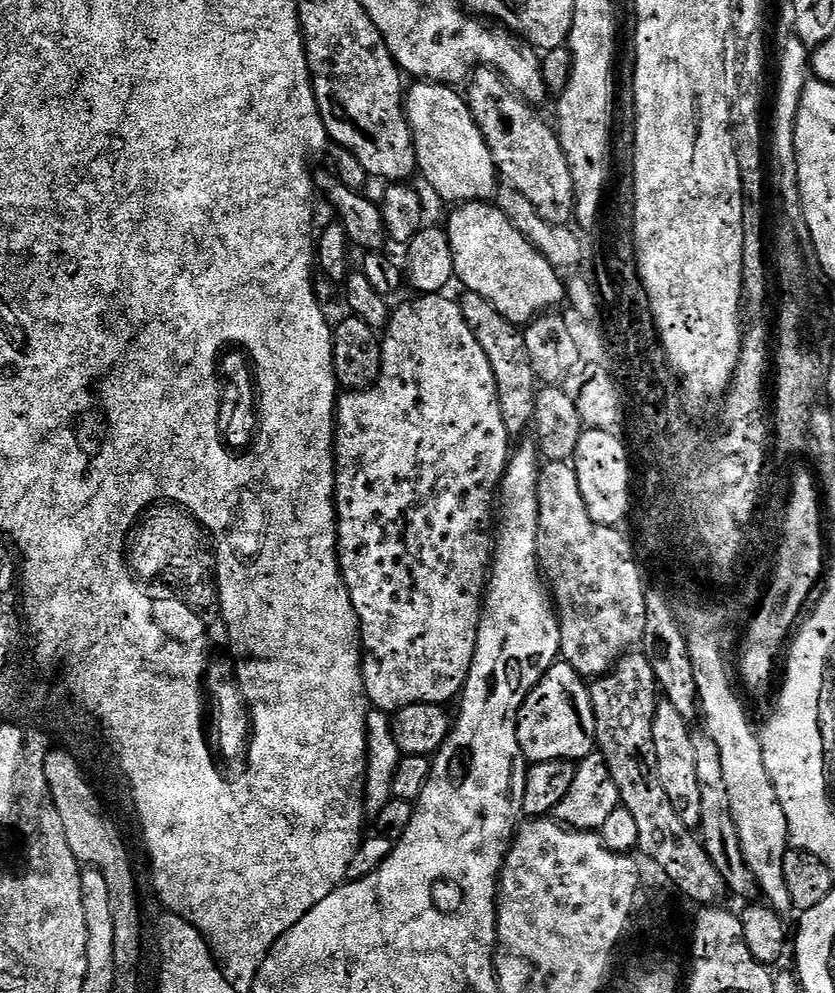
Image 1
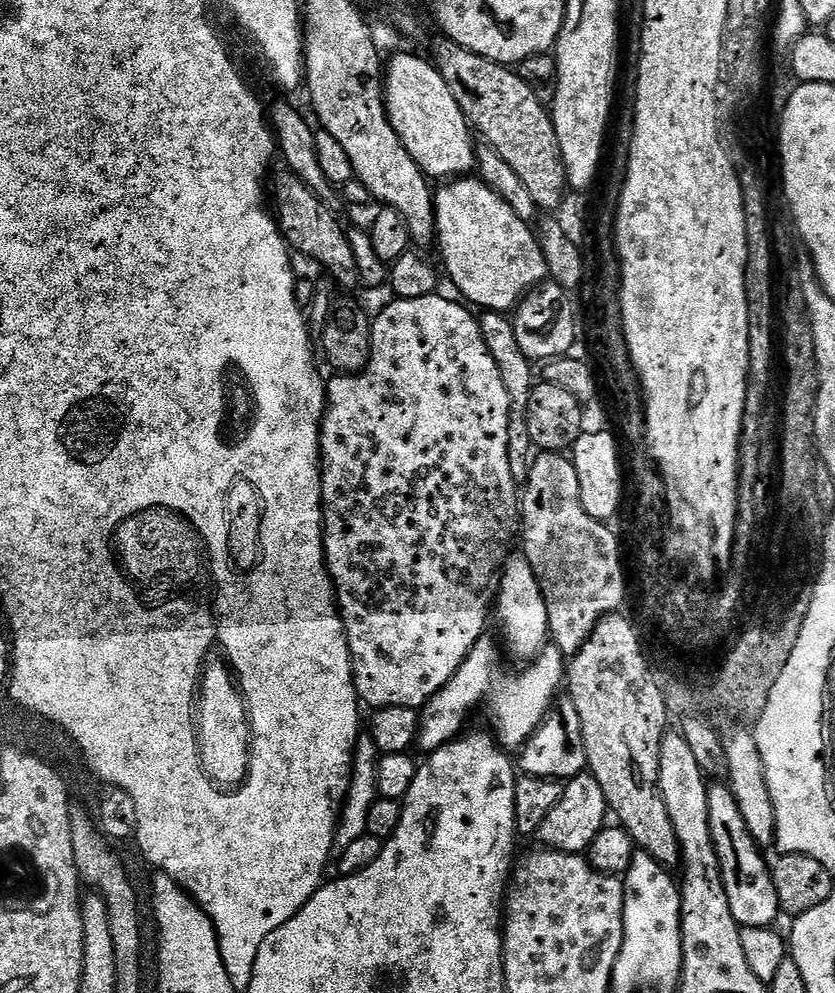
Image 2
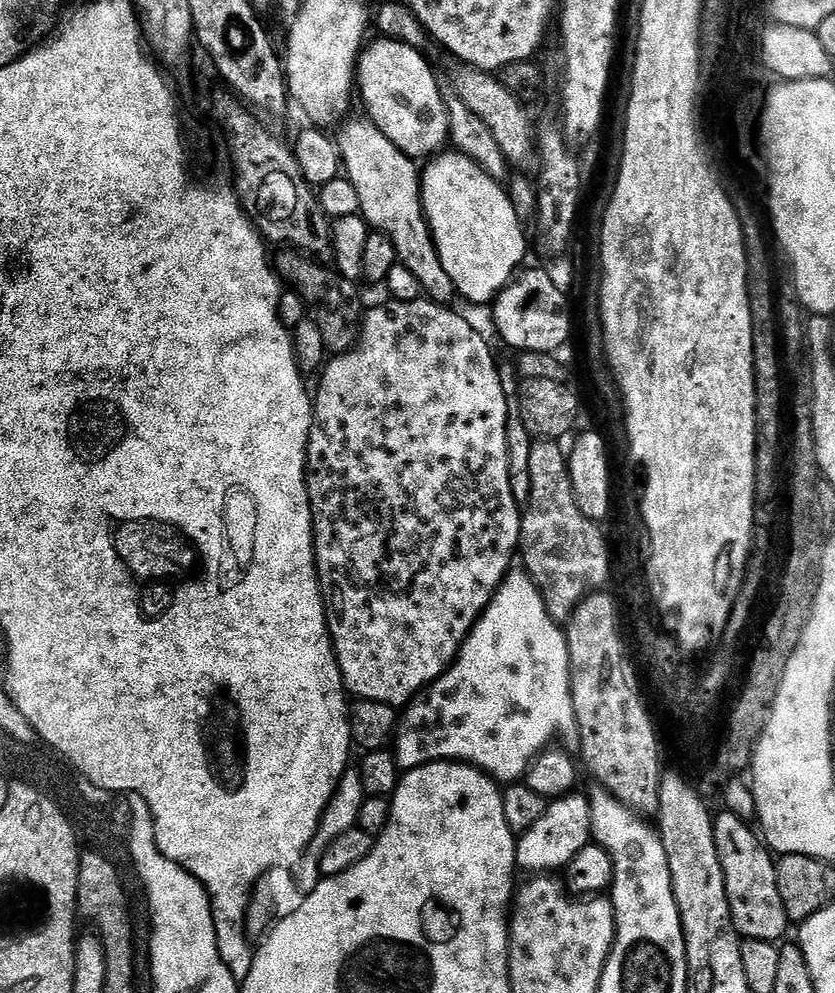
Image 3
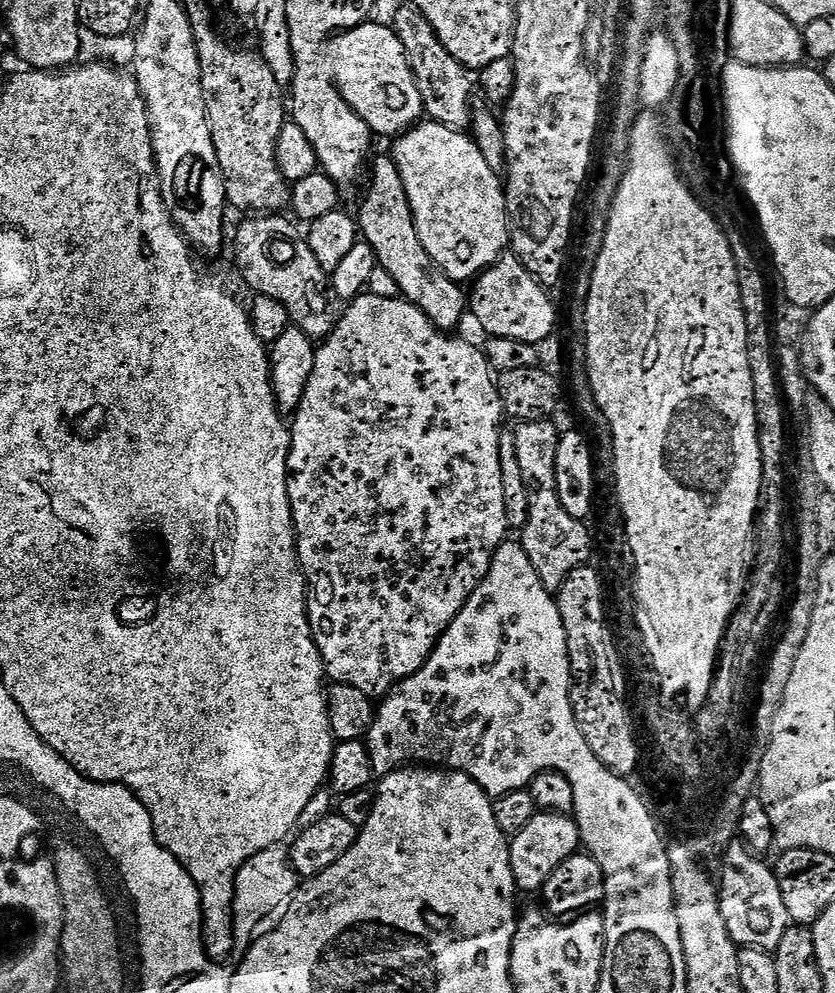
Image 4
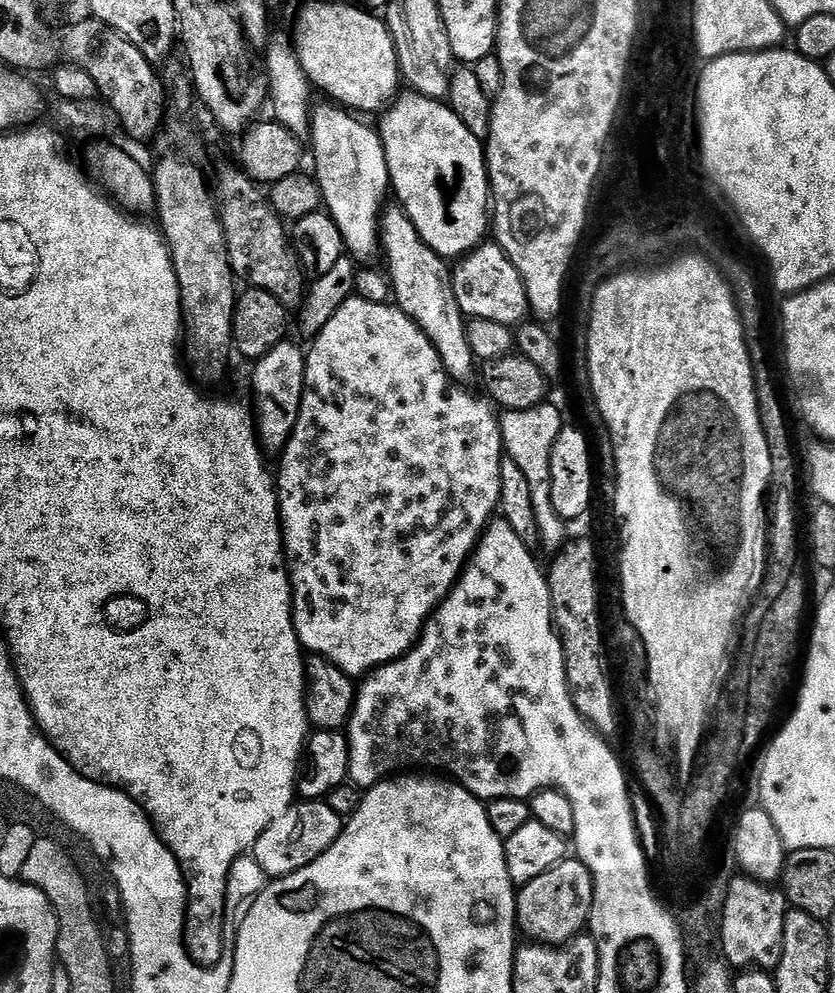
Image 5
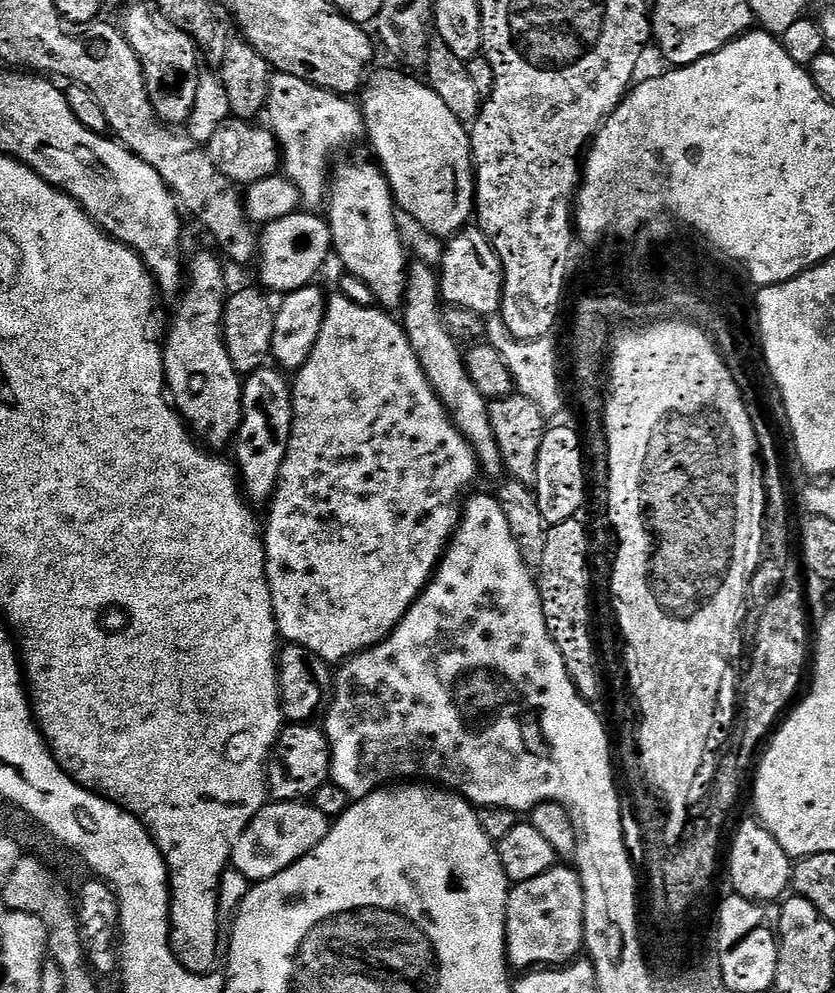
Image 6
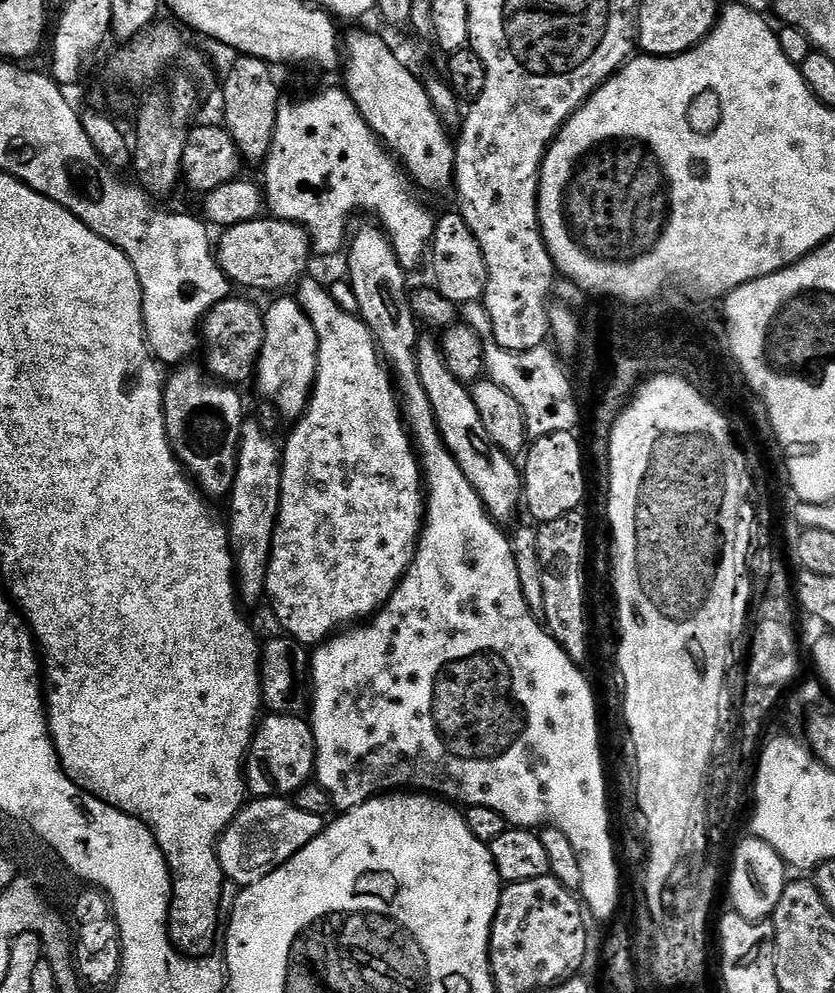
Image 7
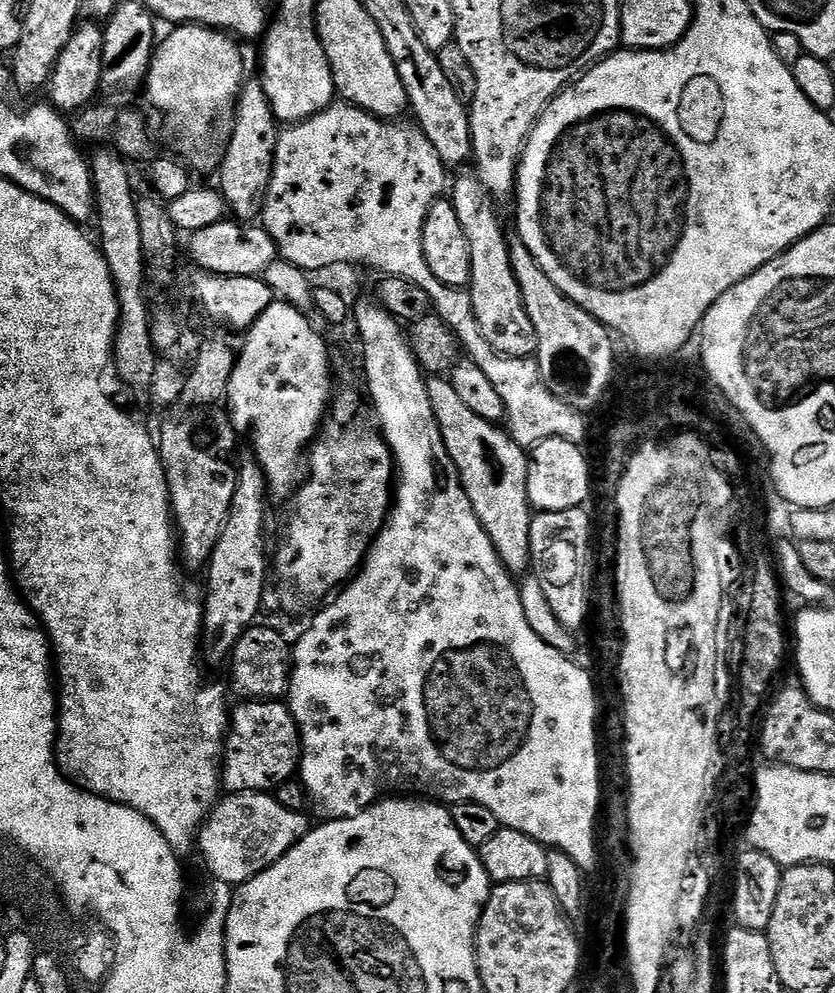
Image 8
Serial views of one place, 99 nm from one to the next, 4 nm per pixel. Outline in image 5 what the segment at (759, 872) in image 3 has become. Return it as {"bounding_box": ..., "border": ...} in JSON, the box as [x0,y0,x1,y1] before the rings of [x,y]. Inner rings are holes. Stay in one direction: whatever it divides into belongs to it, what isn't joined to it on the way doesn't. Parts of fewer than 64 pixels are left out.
{"bounding_box":[718,874,790,970],"border":[[[740,874],[733,879],[722,914],[718,944],[724,947],[723,959],[736,970],[775,970],[782,958],[784,918],[790,911],[783,891]]]}

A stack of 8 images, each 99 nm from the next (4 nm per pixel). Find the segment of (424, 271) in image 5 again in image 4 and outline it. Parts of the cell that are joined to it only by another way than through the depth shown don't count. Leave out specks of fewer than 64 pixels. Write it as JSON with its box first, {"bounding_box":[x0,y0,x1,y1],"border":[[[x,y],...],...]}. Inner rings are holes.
{"bounding_box":[358,154,466,333],"border":[[[384,154],[370,164],[372,177],[368,180],[368,193],[360,204],[358,213],[359,235],[363,243],[370,245],[376,255],[376,263],[390,274],[399,288],[399,295],[409,300],[435,328],[451,333],[460,324],[460,315],[466,312],[466,292],[459,283],[451,280],[432,261],[430,254],[418,238],[416,220],[406,194],[406,186],[398,174],[398,168],[391,155]]]}

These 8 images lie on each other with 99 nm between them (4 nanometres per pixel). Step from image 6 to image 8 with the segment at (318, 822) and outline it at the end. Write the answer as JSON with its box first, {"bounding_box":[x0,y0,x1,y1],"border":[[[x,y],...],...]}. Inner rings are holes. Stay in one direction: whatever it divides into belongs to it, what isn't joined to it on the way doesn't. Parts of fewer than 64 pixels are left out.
{"bounding_box":[197,793,310,886],"border":[[[229,793],[225,797],[221,797],[208,813],[197,837],[198,852],[200,848],[204,864],[214,880],[224,881],[231,886],[243,884],[284,856],[310,831],[309,817],[305,813],[286,809],[269,793]]]}

